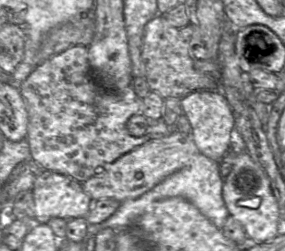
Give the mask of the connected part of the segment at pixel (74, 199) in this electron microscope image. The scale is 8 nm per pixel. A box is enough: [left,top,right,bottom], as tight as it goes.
[31,170,93,224]

